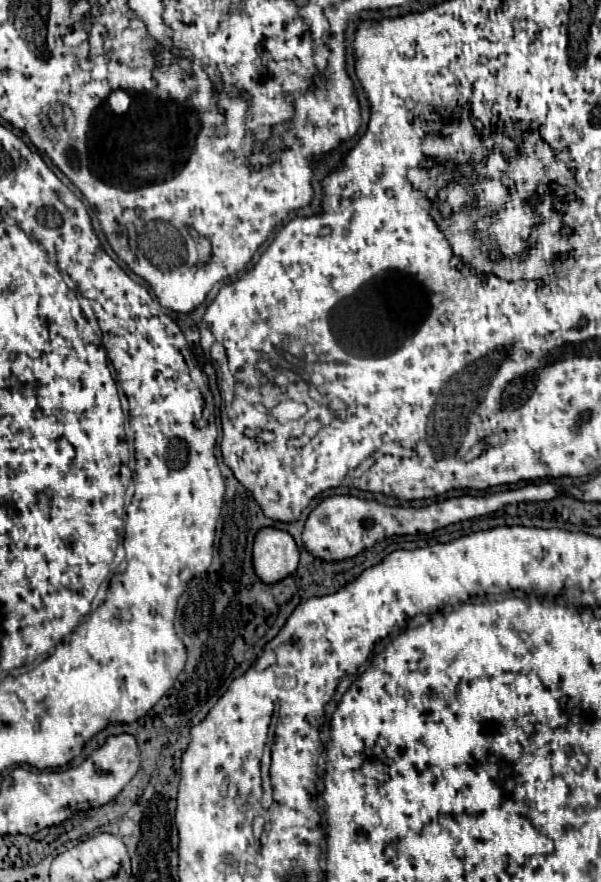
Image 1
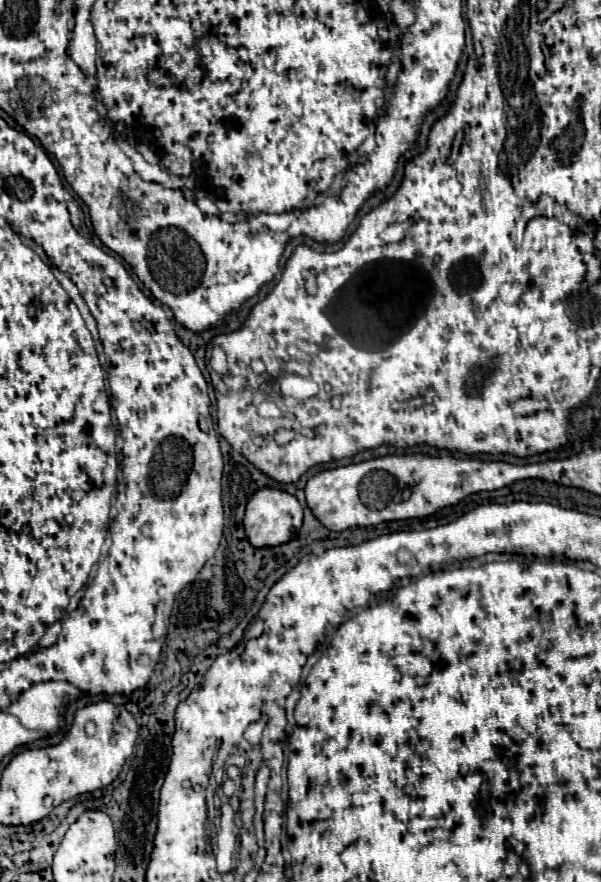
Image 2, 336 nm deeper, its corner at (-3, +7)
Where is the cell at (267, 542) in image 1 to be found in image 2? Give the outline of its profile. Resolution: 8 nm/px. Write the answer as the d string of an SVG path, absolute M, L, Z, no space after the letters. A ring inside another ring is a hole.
M262 487L258 489L246 505L246 515L244 515L244 529L246 537L254 547L274 547L290 541L296 537L296 533L302 527L302 505L298 499L286 491L272 489L272 487Z

